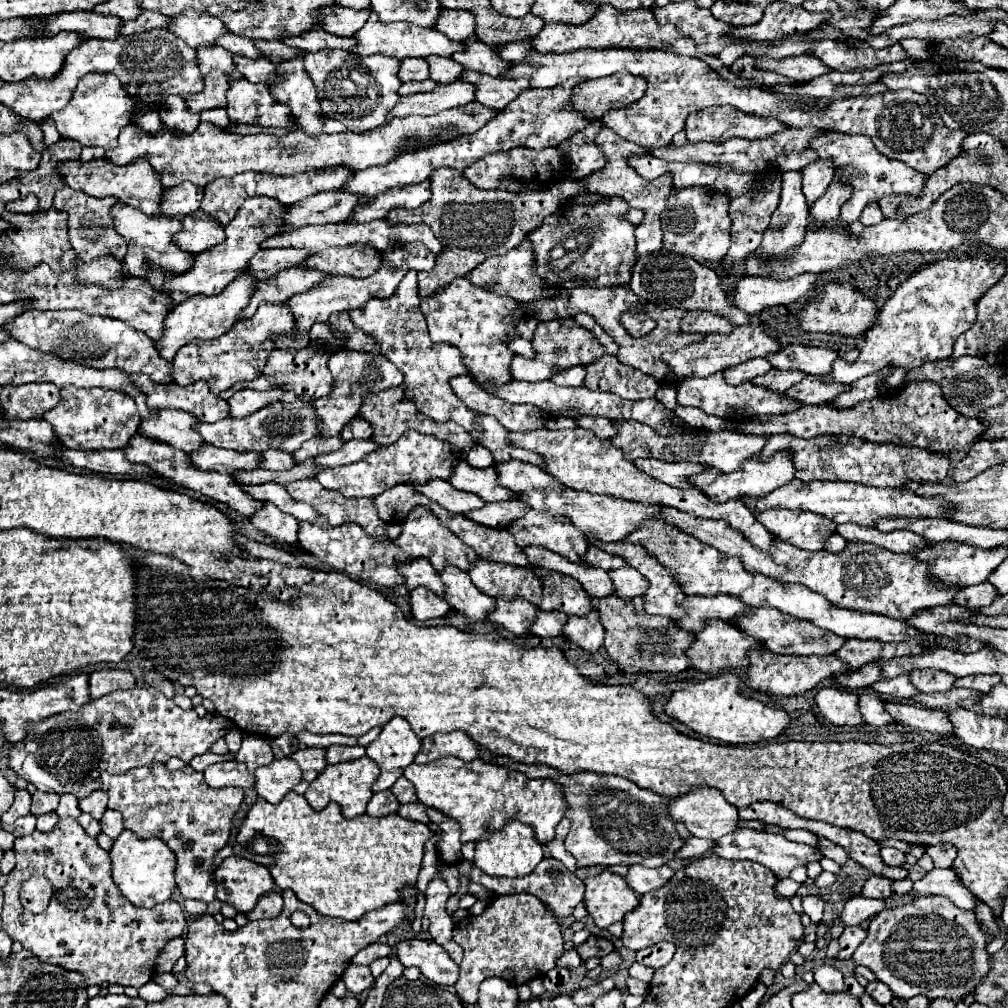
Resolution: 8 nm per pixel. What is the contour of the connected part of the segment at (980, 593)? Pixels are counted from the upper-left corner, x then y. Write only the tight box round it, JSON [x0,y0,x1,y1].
[954,582,998,610]

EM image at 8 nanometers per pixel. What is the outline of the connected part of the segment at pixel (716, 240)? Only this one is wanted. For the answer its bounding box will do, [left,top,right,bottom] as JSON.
[660,186,730,264]

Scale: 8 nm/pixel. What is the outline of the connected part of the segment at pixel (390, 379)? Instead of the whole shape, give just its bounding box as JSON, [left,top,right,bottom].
[312,352,404,438]

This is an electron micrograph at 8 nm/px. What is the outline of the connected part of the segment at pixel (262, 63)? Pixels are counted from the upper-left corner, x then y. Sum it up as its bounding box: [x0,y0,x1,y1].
[234,56,276,84]

